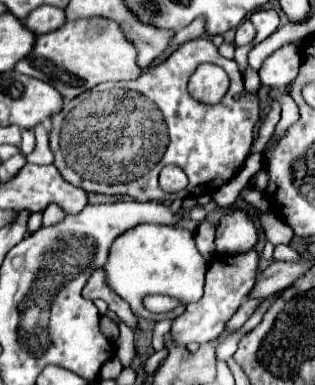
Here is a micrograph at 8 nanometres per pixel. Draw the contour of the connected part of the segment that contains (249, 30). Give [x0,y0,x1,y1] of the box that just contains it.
[236,19,256,45]

